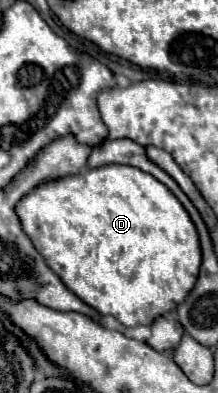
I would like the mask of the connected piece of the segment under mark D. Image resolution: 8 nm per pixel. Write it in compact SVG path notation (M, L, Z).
M106 165L106 167L98 167L98 169L86 169L84 173L72 175L72 177L42 183L16 205L16 213L22 221L22 229L30 235L32 243L38 247L38 251L42 251L50 269L66 283L66 287L74 295L78 295L84 303L88 303L92 309L96 309L100 315L112 315L126 327L150 325L158 315L162 315L162 313L174 309L178 303L182 303L186 299L186 295L194 289L194 283L198 281L198 273L200 273L200 265L202 265L202 249L200 249L200 243L198 243L198 231L196 231L188 211L182 207L182 203L162 183L158 183L152 175L138 171L136 167Z

